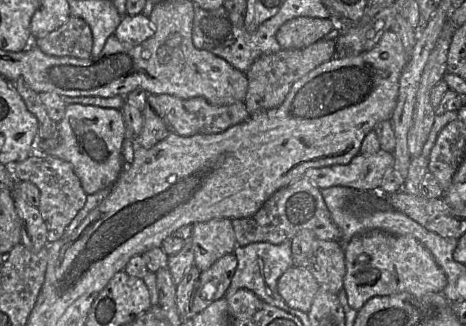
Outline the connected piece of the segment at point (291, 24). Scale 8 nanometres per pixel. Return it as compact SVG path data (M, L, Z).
M296 17L285 22L277 31L276 39L283 50L303 49L335 29L331 19Z

